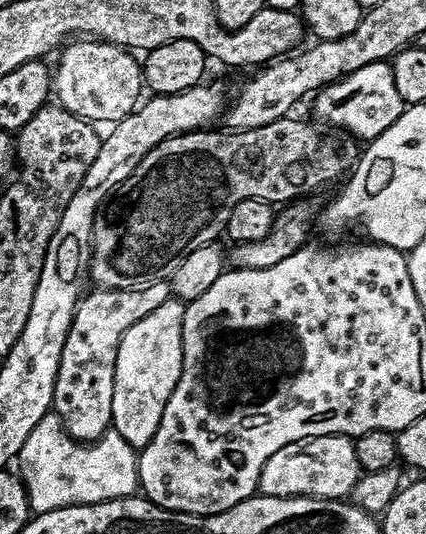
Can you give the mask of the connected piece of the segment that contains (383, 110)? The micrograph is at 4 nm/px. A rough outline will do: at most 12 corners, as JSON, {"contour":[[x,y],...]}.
{"contour":[[387,61],[314,94],[320,122],[363,143],[405,108]]}

